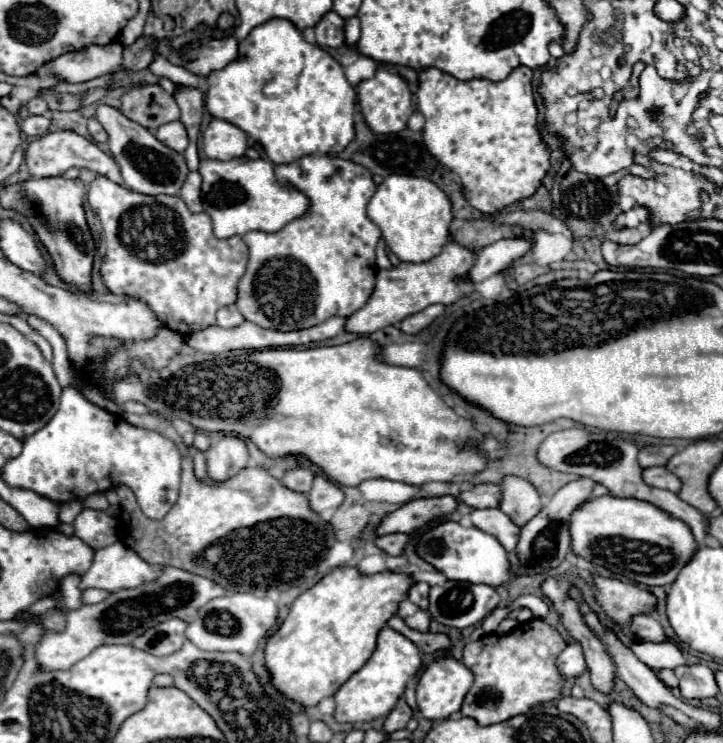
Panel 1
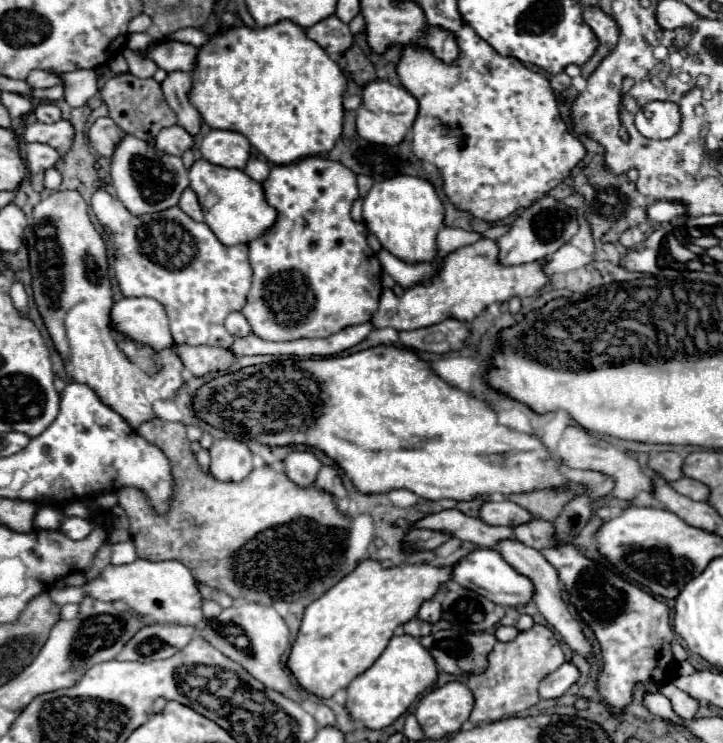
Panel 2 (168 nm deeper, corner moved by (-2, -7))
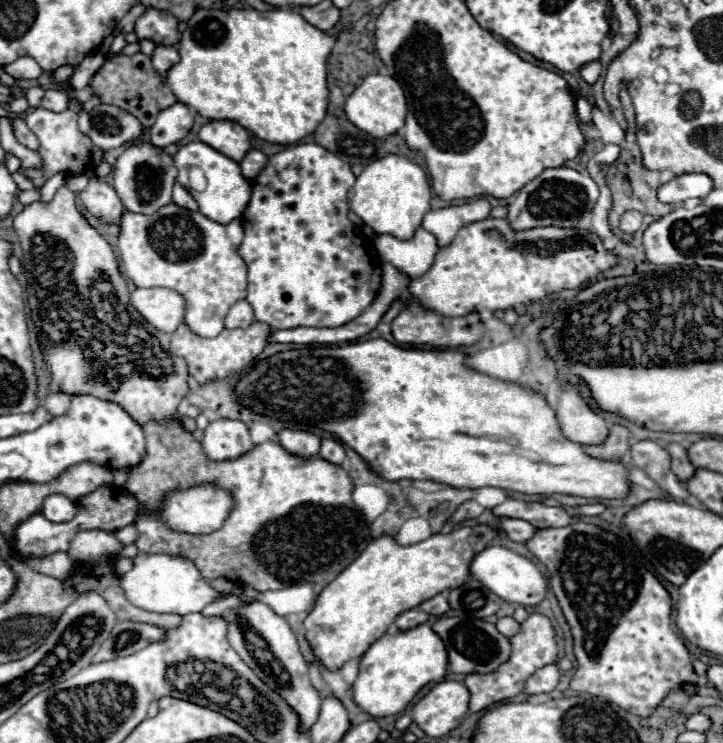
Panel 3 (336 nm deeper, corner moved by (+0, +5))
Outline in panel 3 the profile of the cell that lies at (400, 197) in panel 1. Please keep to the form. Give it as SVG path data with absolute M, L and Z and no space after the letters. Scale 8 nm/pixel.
M388 154L364 166L362 174L348 192L348 204L350 210L358 214L376 234L392 234L400 240L408 240L416 228L420 228L424 214L430 210L430 184L418 164L404 156Z

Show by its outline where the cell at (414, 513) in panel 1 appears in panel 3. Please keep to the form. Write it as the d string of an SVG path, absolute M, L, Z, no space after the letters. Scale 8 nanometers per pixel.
M512 518L502 520L500 522L500 528L508 534L510 540L522 542L522 544L526 544L534 536L534 532L536 532L536 528L532 524L524 522L524 520L512 520Z

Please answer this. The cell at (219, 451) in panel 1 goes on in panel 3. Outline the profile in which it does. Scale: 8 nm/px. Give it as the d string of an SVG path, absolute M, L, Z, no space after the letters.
M220 418L206 426L202 448L210 460L232 460L254 446L248 426L240 420Z

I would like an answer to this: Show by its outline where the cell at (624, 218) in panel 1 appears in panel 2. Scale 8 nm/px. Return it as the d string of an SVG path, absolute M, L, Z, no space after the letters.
M652 202L650 208L646 210L646 220L650 224L662 224L682 214L684 214L684 206L678 202Z

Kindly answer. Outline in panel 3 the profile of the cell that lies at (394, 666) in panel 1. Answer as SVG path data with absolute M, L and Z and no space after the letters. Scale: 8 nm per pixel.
M420 624L412 630L398 630L378 638L360 662L360 674L354 682L356 704L374 718L394 716L404 712L412 698L426 686L442 682L448 668L448 652L444 642L428 624Z

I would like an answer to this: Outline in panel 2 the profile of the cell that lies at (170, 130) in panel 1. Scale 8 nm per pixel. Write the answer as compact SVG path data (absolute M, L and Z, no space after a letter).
M168 126L156 136L156 148L174 156L182 156L184 150L192 148L192 144L194 138L182 126Z

